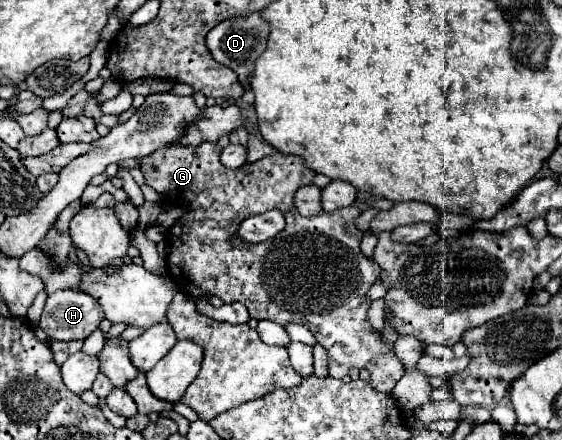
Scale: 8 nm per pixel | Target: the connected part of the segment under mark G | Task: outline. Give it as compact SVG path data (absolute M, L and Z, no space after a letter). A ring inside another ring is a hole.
M205 141L195 147L175 143L169 147L161 147L161 151L155 151L153 155L149 155L149 159L141 159L141 171L147 185L159 191L167 205L183 205L191 209L181 219L177 219L177 223L165 233L165 243L171 247L171 253L167 257L167 269L175 279L177 287L193 297L217 295L225 303L241 301L249 309L249 315L257 321L267 319L279 325L301 323L315 335L317 343L327 349L331 377L343 379L353 369L367 369L371 373L369 383L373 383L373 387L377 387L379 391L391 391L395 383L403 377L403 363L395 355L393 347L389 347L387 339L367 321L367 313L371 307L367 291L379 279L381 267L359 251L363 231L355 225L355 221L361 215L361 209L351 205L333 213L323 211L315 217L303 217L293 205L293 195L299 187L311 184L316 173L309 171L309 167L299 155L285 155L281 151L273 151L265 159L253 163L253 167L241 167L233 171L223 167L223 163L219 161L219 153L219 143ZM269 209L279 209L285 215L285 229L275 239L259 243L251 251L235 249L229 243L229 237L235 233L241 219L251 213L263 213Z

